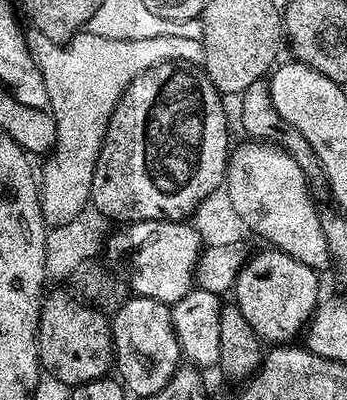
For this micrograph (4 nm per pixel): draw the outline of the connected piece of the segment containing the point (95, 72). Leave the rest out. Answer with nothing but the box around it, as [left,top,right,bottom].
[25,28,205,226]

